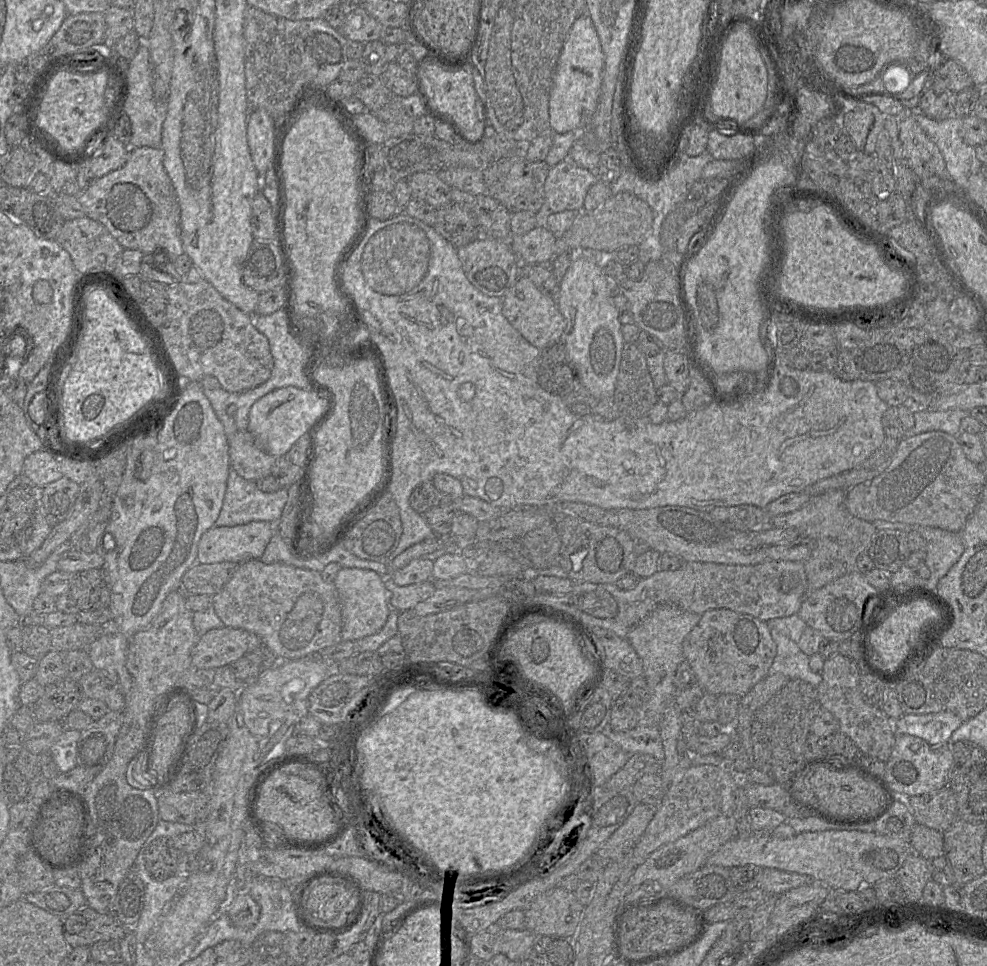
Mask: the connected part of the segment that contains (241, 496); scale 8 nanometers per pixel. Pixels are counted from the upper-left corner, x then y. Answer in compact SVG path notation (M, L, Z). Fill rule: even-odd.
M230 467L223 505L214 526L230 527L255 521L276 524L282 515L287 499L287 488L281 488L273 493L262 492L257 488L256 481L249 481L242 478Z

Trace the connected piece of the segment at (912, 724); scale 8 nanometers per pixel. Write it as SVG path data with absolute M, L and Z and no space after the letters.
M952 712L929 714L903 714L894 721L896 735L909 734L925 740L930 745L948 744L952 733L962 720Z

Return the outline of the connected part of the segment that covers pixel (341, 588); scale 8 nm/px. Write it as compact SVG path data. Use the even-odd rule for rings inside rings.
M342 567L333 581L340 601L342 616L342 640L358 640L365 636L377 633L385 624L390 612L391 592L384 586L382 578L376 572L361 568Z

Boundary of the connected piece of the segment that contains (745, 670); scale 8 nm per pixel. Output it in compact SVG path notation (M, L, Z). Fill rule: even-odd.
M729 609L704 612L699 622L683 640L683 655L705 693L743 696L764 679L775 659L776 644L764 621Z

